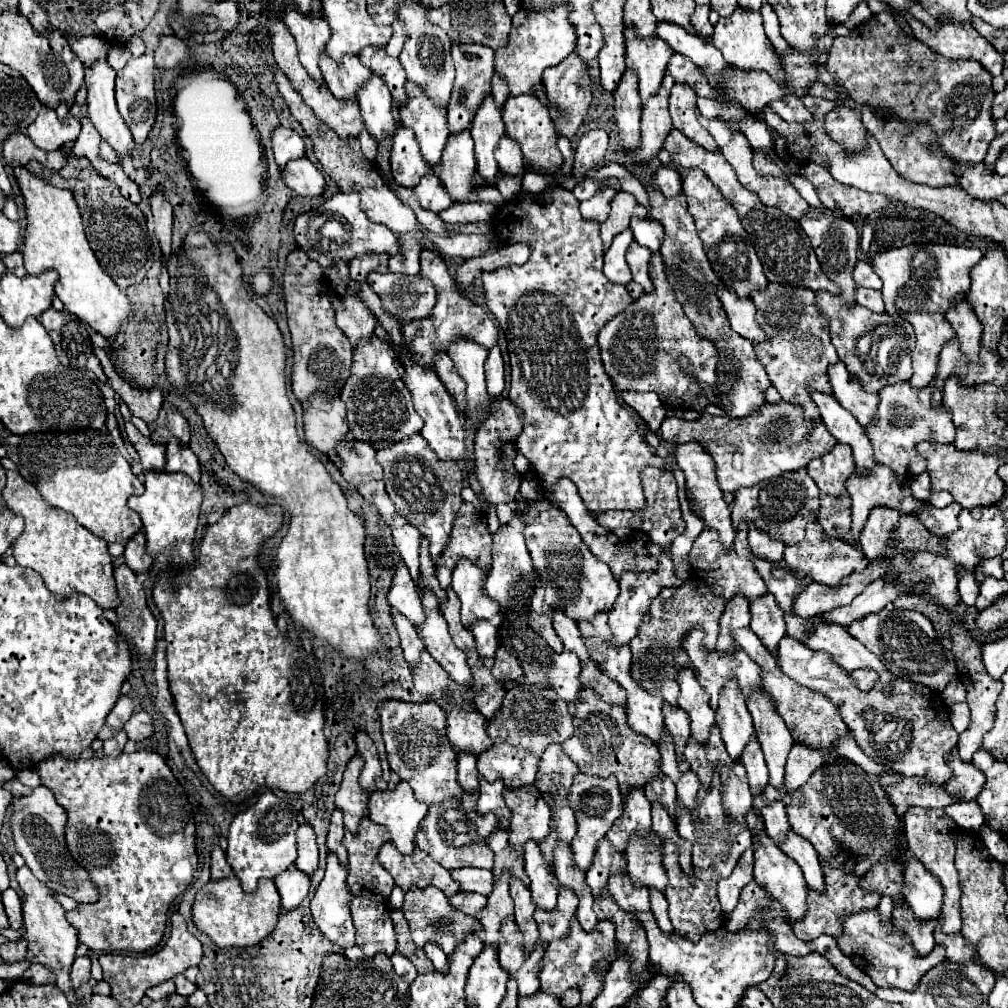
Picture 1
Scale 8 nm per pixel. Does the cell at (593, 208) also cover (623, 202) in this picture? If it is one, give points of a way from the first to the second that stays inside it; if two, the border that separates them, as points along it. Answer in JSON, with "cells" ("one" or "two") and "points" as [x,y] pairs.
{"cells":"two","points":[[600,224],[602,224],[610,216],[611,202],[612,199],[614,199],[614,197],[616,196],[617,190]]}

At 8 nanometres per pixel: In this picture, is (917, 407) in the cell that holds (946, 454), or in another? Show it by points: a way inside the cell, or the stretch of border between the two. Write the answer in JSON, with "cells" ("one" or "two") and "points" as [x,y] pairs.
{"cells":"two","points":[[927,472],[926,460],[916,451],[915,446],[917,444],[920,444],[921,442],[954,444]]}

